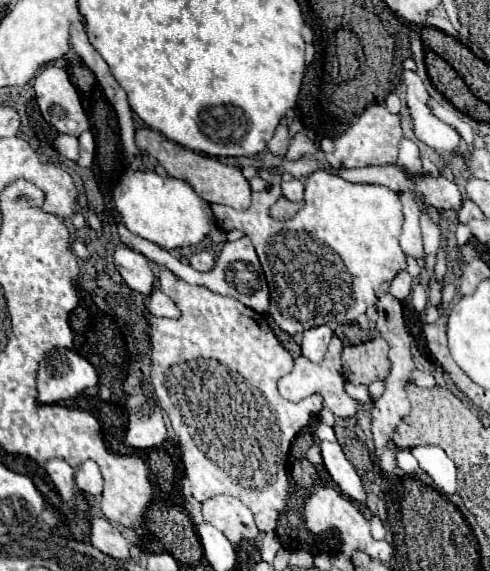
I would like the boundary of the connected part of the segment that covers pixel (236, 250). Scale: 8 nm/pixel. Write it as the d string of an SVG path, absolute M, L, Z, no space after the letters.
M123 224L117 226L117 234L119 234L119 238L121 238L121 242L123 242L125 246L131 246L133 250L141 252L147 260L151 260L151 262L155 262L155 264L159 264L159 266L169 268L175 276L183 278L185 282L195 284L195 286L205 286L207 290L211 290L211 292L215 292L215 294L221 294L221 296L235 298L235 300L243 302L247 308L251 308L251 310L255 310L255 312L259 312L259 314L265 314L265 312L269 310L269 286L267 286L267 282L265 282L265 276L263 276L259 258L257 258L257 254L255 254L255 248L253 248L253 244L251 244L251 240L249 240L247 236L241 238L241 240L237 240L237 242L225 242L225 244L223 244L223 250L221 250L221 254L219 254L219 258L217 258L215 268L213 268L209 274L199 274L199 272L195 272L189 264L185 264L185 262L177 260L175 256L171 256L167 250L163 250L163 248L159 248L157 244L153 244L153 242L149 242L149 240L145 240L145 238L139 238L137 234L129 232Z

